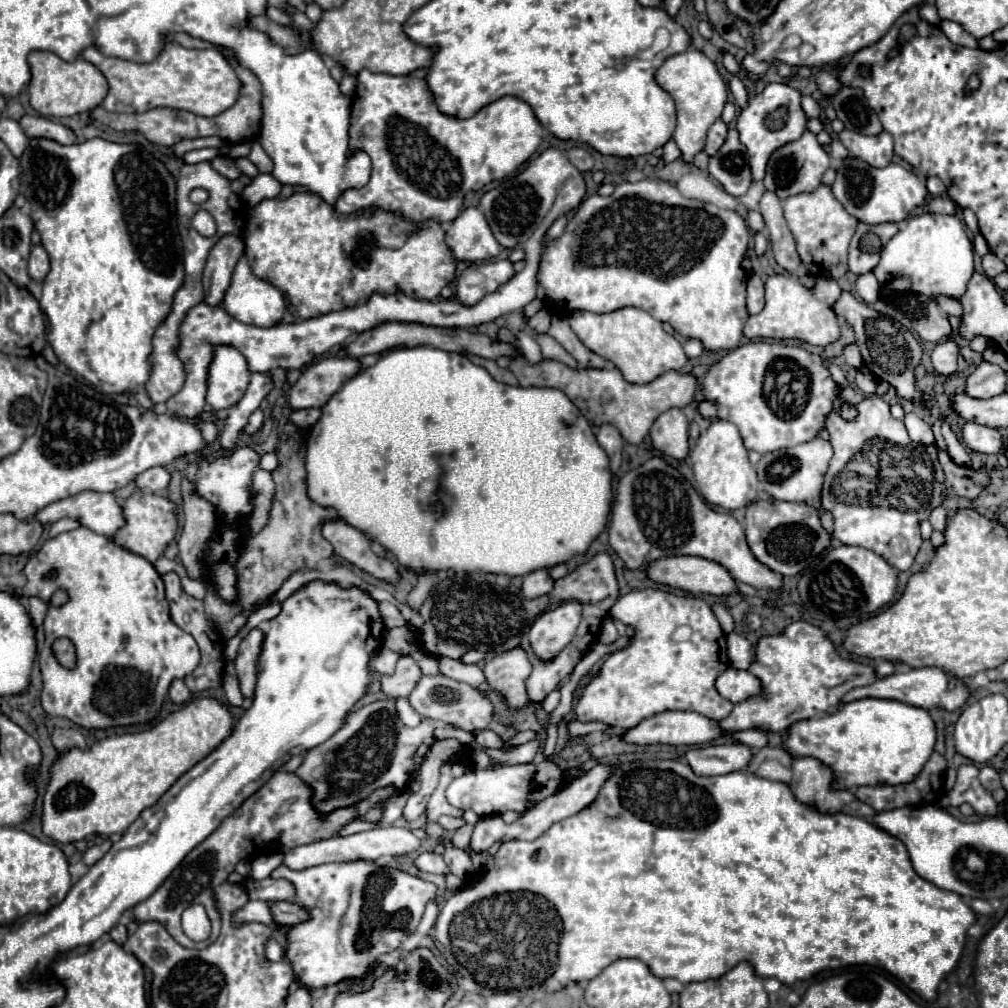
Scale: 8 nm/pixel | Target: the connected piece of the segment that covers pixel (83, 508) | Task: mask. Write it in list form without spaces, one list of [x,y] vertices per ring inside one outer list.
[[[83,490],[75,496],[57,500],[35,514],[43,524],[57,522],[65,516],[79,520],[85,528],[103,536],[113,536],[125,524],[123,508],[113,492]]]

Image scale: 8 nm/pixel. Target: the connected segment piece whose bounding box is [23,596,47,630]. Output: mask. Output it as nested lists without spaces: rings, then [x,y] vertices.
[[[27,596],[27,598],[23,598],[23,602],[27,604],[27,610],[29,610],[31,618],[33,618],[35,628],[41,630],[43,618],[45,618],[45,614],[47,614],[47,604],[45,604],[41,598],[37,598],[37,596]]]

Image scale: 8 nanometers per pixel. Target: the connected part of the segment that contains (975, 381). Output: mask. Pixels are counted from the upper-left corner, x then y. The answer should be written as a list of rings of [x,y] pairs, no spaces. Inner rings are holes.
[[[981,362],[975,372],[967,378],[965,392],[971,398],[993,398],[995,394],[1005,392],[1007,374],[991,362]]]

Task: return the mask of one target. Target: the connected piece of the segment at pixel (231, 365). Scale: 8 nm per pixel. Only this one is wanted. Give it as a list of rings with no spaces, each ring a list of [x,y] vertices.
[[[215,346],[207,370],[207,404],[219,412],[235,406],[251,380],[247,358],[231,346]]]

